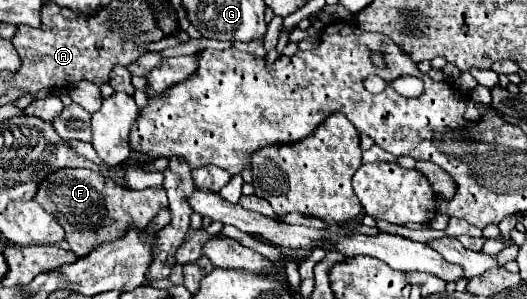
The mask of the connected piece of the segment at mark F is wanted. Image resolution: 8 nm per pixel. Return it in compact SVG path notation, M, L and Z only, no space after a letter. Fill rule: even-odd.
M60 169L52 173L52 177L48 177L44 185L40 185L36 201L40 201L40 205L44 205L44 209L52 213L60 221L60 225L66 227L66 241L70 243L76 257L86 257L98 245L120 239L128 227L144 229L158 215L160 209L168 207L168 197L162 187L130 191L118 187L114 181L108 181L92 169ZM92 215L98 219L98 223L94 225ZM76 227L88 227L90 231L78 231Z

